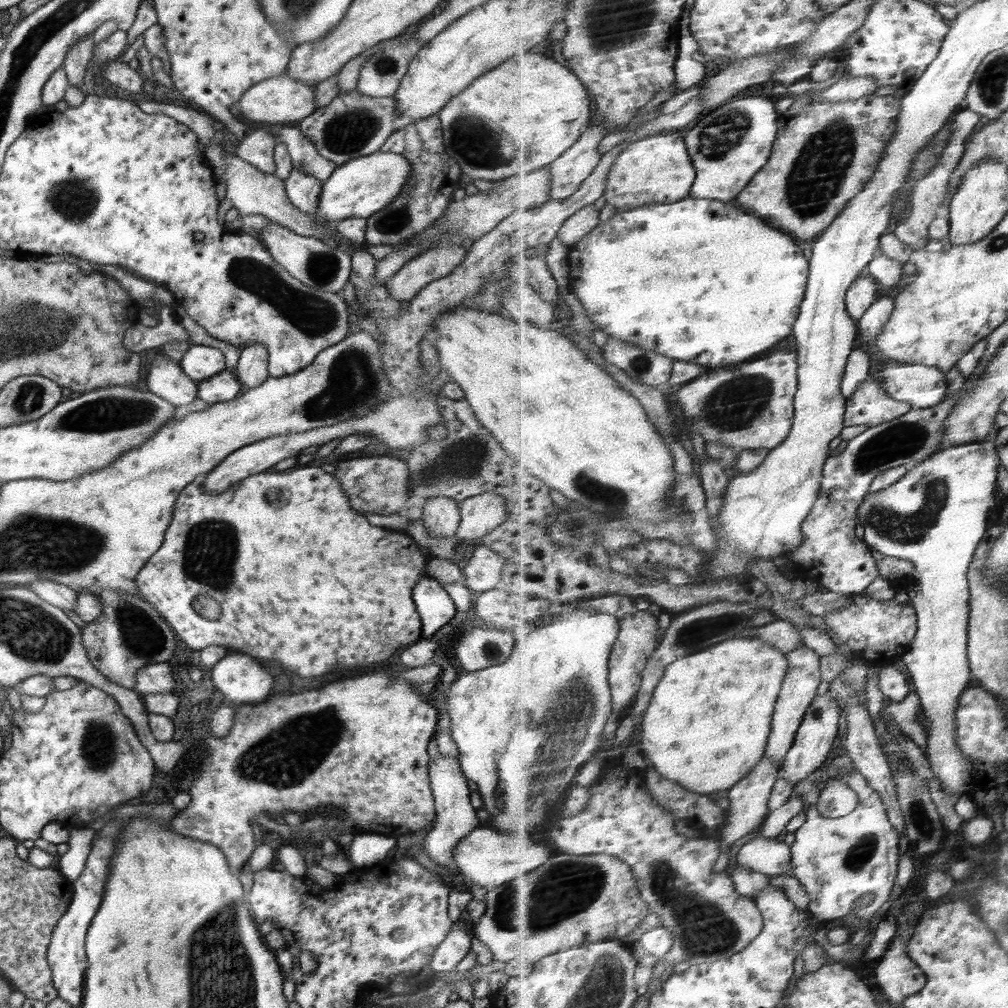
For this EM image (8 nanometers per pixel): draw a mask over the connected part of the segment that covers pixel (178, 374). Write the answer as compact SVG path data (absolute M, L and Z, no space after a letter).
M164 354L154 359L145 382L145 390L176 407L186 406L198 399L197 384L184 374L178 363Z

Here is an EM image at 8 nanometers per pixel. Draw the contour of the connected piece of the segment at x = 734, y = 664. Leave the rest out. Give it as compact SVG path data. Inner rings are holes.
M750 634L674 662L674 666L670 665L670 670L666 670L654 693L654 702L644 717L642 750L648 752L648 758L656 764L658 772L670 780L682 782L696 793L714 795L717 791L730 791L748 777L766 756L777 704L789 672L787 653Z

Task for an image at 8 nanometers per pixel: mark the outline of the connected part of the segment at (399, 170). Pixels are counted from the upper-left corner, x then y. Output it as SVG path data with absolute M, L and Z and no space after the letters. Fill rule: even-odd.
M379 151L337 165L330 177L323 182L318 199L318 214L332 224L348 218L367 219L394 201L394 197L402 191L402 185L410 180L410 173L410 162L400 154Z

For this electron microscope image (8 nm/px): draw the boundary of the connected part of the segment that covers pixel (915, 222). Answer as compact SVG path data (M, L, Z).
M964 108L958 116L956 116L956 122L954 122L954 132L952 140L950 140L950 146L946 148L944 158L941 161L941 165L934 169L933 173L930 173L928 177L923 178L917 184L917 189L914 190L913 204L912 204L912 214L898 223L893 230L898 236L898 238L909 245L915 247L916 251L922 250L928 246L928 242L931 241L930 238L930 227L932 226L934 220L938 215L939 210L942 208L942 204L946 201L946 198L952 193L952 186L954 174L958 170L965 158L965 152L967 149L966 140L970 140L974 135L974 128L984 120L984 115L972 110L970 108Z

